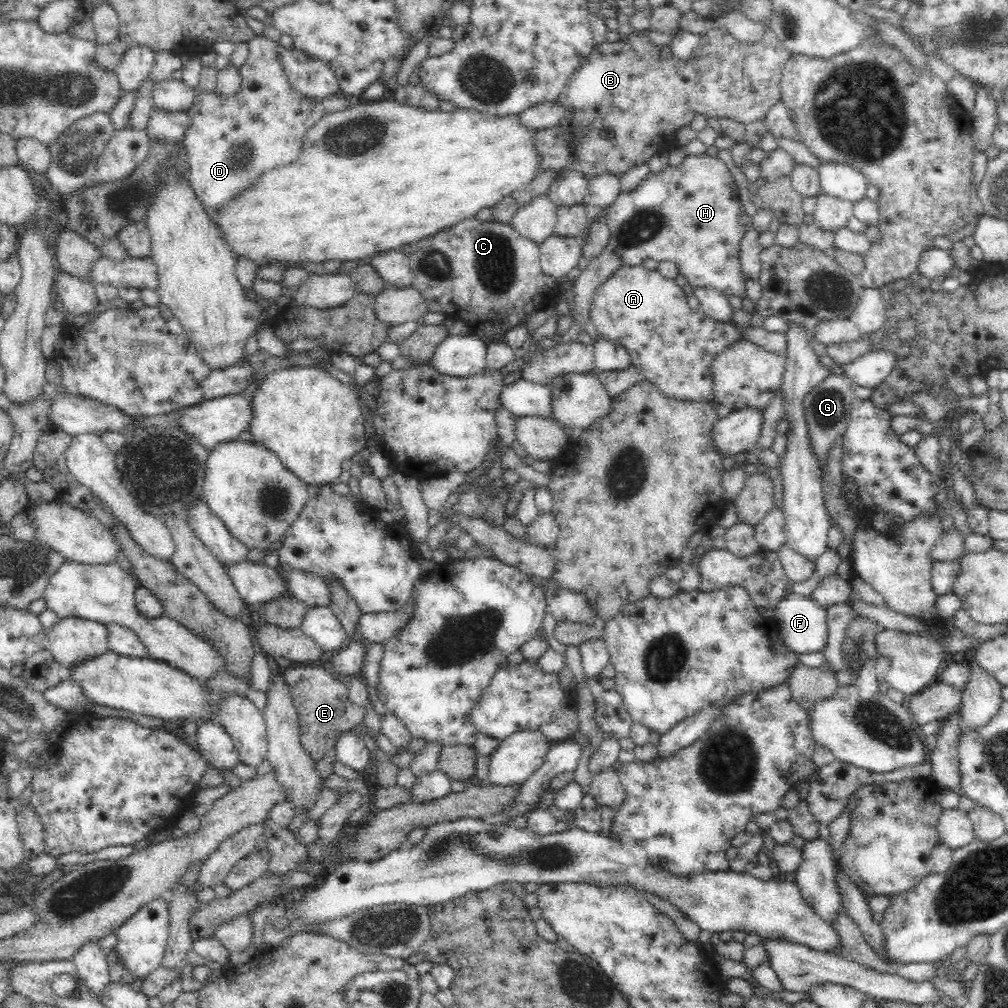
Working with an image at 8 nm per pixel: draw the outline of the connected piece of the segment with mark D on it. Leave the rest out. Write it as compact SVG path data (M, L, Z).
M263 34L250 38L247 43L249 54L240 68L241 85L238 93L232 97L220 97L216 93L197 90L193 106L187 111L191 126L182 140L190 166L187 178L196 198L205 209L216 210L247 186L258 182L258 178L262 178L262 174L268 170L298 160L306 132L316 126L326 114L346 110L354 103L354 100L339 94L322 100L302 97L286 78L279 61L279 43Z

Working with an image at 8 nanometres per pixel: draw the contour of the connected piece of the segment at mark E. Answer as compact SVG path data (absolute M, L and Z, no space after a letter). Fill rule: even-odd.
M320 663L303 664L300 668L284 669L282 677L296 707L301 745L313 759L318 760L331 750L338 736L362 725L366 708L350 702L346 683L338 679L329 667Z

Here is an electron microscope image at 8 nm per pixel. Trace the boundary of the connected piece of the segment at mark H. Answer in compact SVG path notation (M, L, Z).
M702 154L701 156L693 156L688 155L685 160L678 167L672 167L670 164L664 168L663 172L660 174L650 173L649 176L640 184L640 187L636 188L636 190L632 190L632 192L620 192L616 197L616 200L607 207L607 212L605 215L605 223L608 225L608 229L610 229L610 240L608 242L608 246L604 248L602 254L595 256L591 259L589 265L584 269L581 269L581 274L578 278L575 278L573 281L573 303L571 304L571 315L573 318L573 322L584 325L590 319L591 313L591 302L596 292L596 289L612 274L615 273L618 268L621 266L634 266L641 265L646 258L653 258L654 260L660 261L672 261L676 263L678 267L678 272L682 276L684 276L688 280L688 284L690 286L697 287L712 287L716 289L718 292L724 293L726 296L736 295L740 298L744 298L746 296L746 277L741 269L739 253L740 253L740 242L742 238L744 238L744 234L746 234L746 230L748 228L752 228L752 219L746 213L740 210L740 204L738 202L734 202L734 200L738 200L738 189L737 184L734 181L734 176L730 173L730 170L727 168L726 164L718 157L712 158L712 156L707 156L706 154Z

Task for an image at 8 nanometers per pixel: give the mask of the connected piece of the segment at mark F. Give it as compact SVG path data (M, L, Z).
M795 593L783 597L775 606L775 614L772 617L779 630L782 645L787 646L800 656L806 653L824 652L828 641L827 610L818 606L812 598Z

